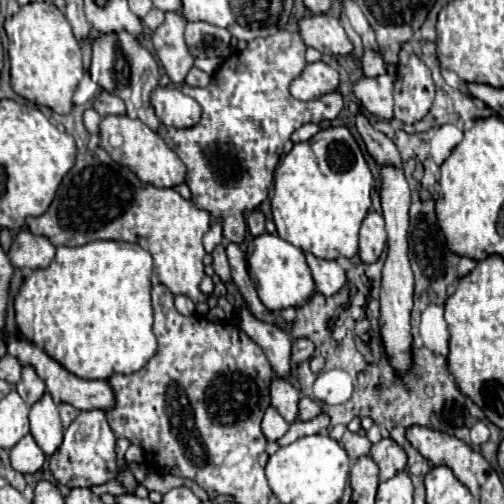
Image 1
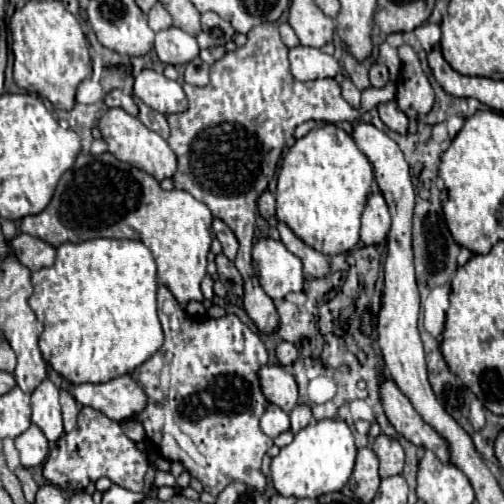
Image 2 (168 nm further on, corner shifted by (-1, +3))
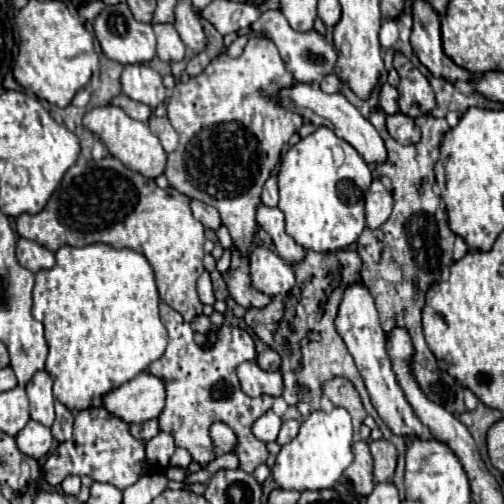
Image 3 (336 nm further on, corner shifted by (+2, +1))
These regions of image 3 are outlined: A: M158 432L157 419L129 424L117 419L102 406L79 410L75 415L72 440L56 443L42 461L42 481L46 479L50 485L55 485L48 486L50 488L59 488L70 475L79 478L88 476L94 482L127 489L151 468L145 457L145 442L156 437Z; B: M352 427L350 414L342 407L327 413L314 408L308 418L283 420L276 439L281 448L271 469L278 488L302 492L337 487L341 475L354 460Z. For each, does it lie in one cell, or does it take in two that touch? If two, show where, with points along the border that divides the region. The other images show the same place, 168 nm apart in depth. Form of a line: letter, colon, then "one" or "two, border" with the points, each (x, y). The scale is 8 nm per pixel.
A: two, border (129, 424), (128, 431), (136, 438), (145, 441)
B: two, border (301, 420), (297, 435), (281, 446)

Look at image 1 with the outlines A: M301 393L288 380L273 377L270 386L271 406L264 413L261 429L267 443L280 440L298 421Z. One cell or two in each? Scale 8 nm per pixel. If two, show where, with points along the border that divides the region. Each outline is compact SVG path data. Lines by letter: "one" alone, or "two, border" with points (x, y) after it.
A: two, border (271, 406), (280, 415), (290, 425)

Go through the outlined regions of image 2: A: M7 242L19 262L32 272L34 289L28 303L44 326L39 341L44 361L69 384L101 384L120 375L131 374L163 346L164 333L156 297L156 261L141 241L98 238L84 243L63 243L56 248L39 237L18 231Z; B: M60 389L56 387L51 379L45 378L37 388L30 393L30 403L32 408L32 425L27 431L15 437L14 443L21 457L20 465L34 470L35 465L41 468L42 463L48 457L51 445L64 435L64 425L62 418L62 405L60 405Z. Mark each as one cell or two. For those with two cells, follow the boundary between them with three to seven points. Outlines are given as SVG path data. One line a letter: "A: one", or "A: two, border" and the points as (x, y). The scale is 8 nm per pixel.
A: two, border (56, 248), (53, 263), (50, 266), (43, 266), (32, 272)
B: two, border (32, 424), (44, 434), (51, 444)

